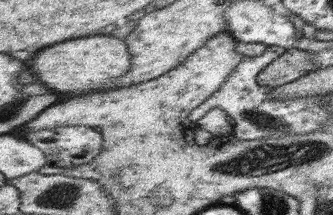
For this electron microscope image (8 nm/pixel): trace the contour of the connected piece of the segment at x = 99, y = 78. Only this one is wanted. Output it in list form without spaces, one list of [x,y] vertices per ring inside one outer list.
[[[97,34],[97,37],[73,39],[47,47],[29,65],[37,73],[39,81],[51,90],[58,93],[88,93],[93,90],[93,86],[101,86],[113,80],[117,82],[123,78],[133,66],[131,59],[133,55],[126,39]]]

